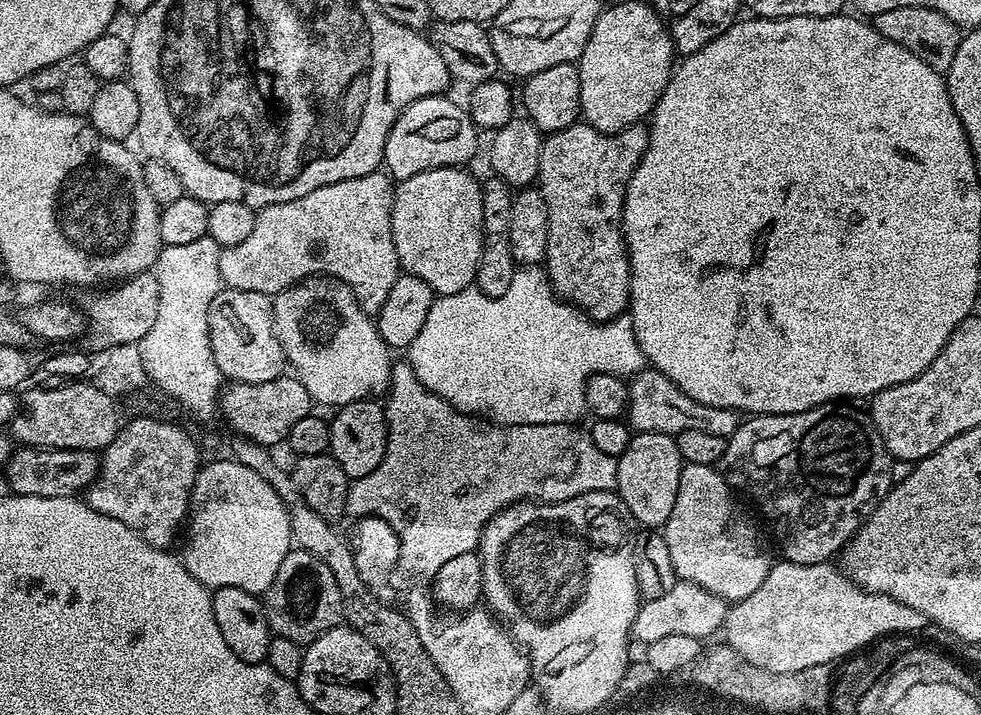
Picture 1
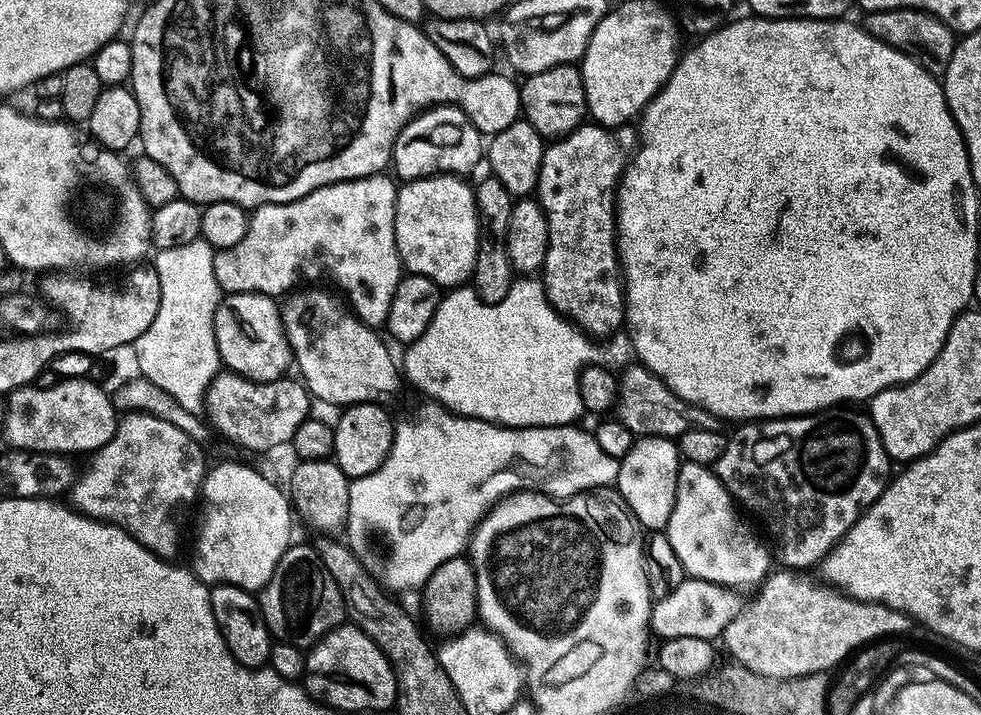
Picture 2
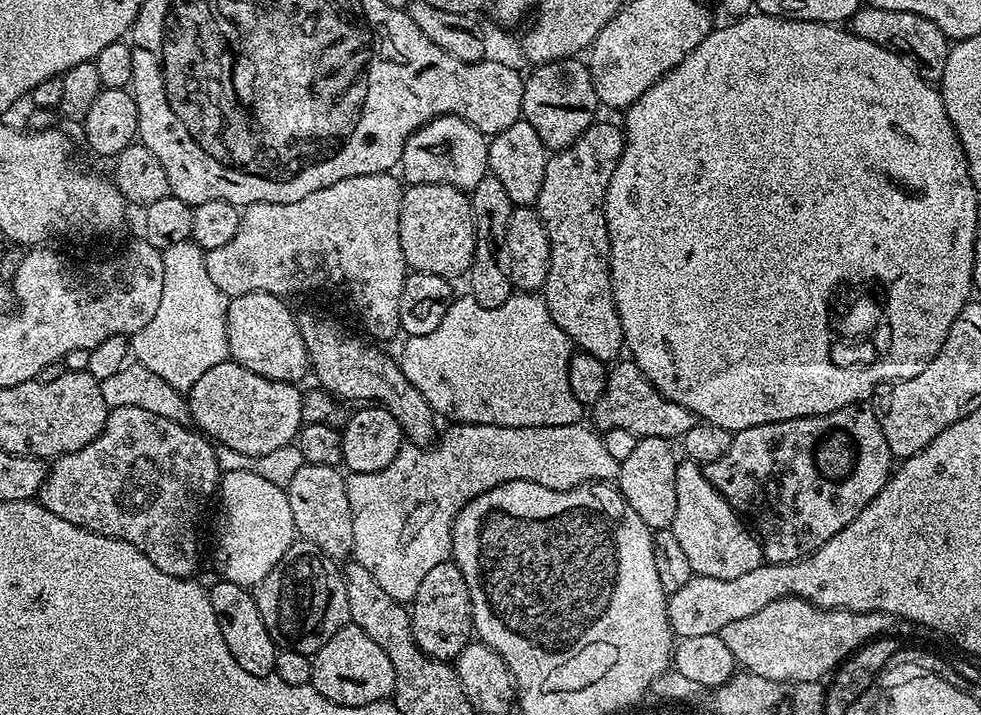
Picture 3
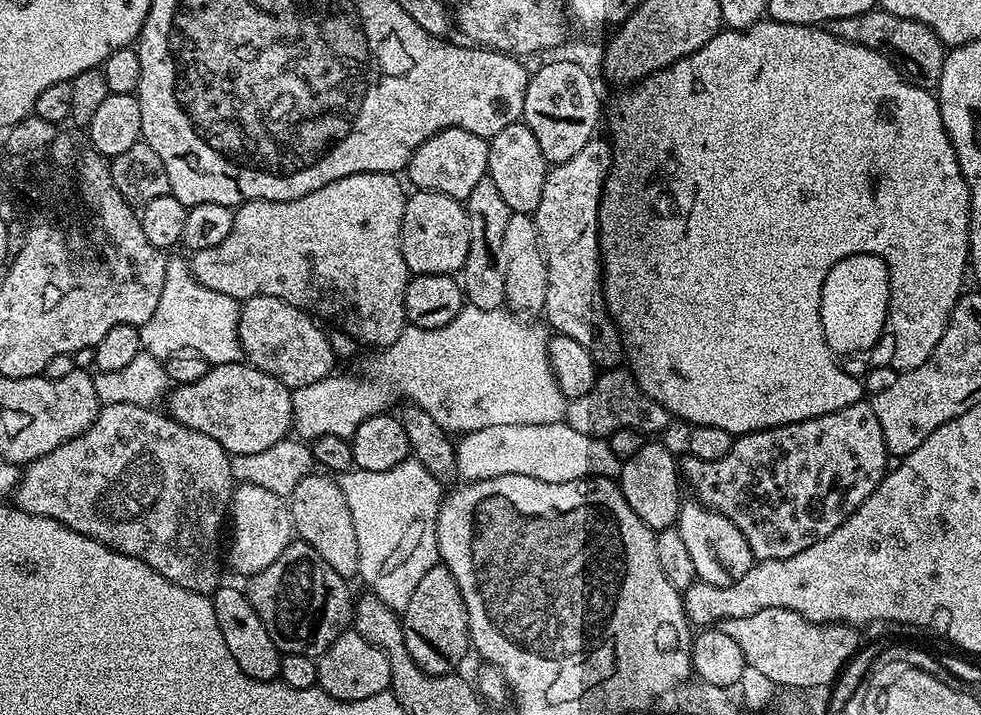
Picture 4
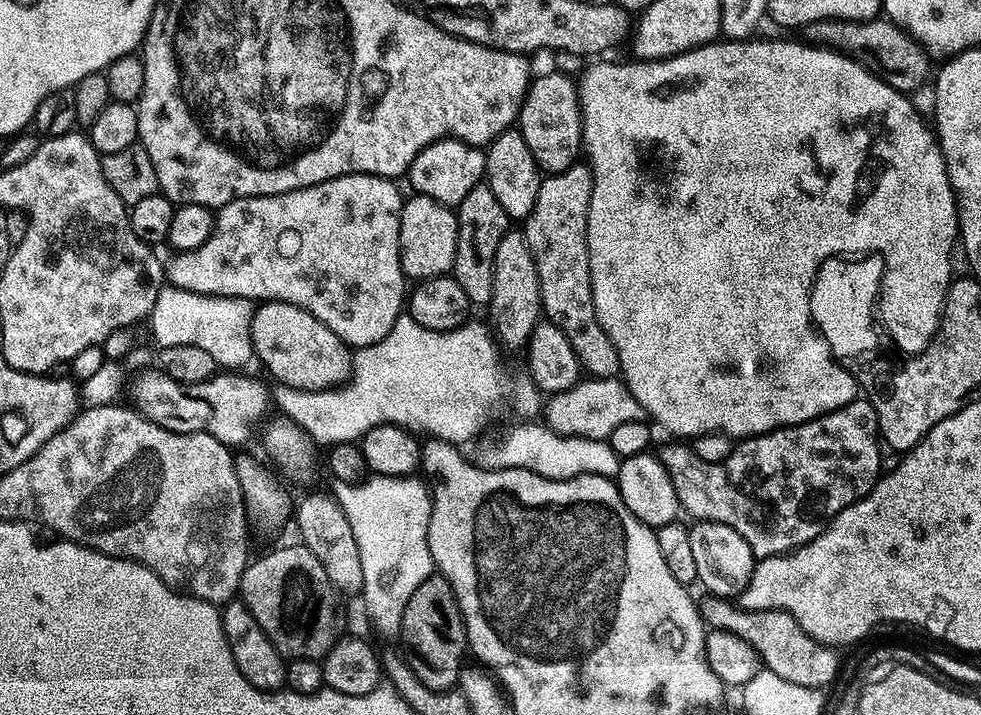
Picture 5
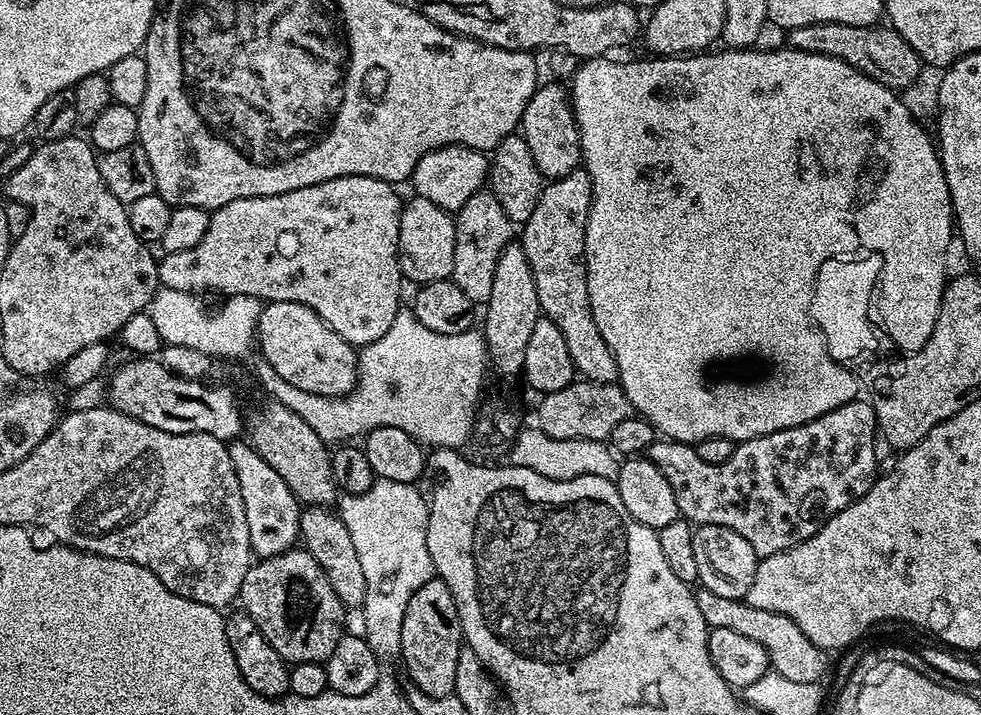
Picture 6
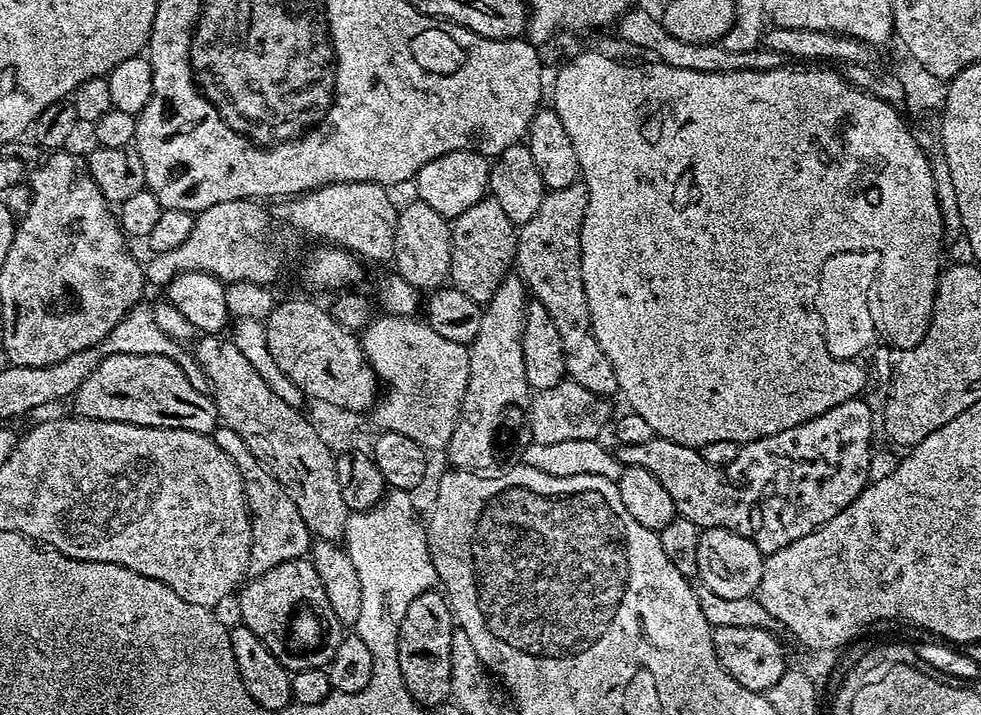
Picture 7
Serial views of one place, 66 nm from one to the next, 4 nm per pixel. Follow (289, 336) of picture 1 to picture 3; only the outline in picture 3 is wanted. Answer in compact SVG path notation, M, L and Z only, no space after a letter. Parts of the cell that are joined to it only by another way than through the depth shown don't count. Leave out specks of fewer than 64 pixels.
M301 311L299 315L297 315L296 321L300 327L300 333L302 334L304 345L308 351L311 375L313 377L316 375L316 380L320 383L317 385L322 386L323 391L331 394L333 397L339 398L341 401L344 399L360 400L356 402L371 402L373 405L390 410L390 414L394 414L398 426L404 431L404 439L407 443L428 446L437 439L438 432L432 429L434 413L430 402L426 402L426 398L422 398L420 391L408 381L406 374L402 374L399 363L397 363L393 357L391 360L391 358L380 349L383 347L377 346L375 343L361 338L359 335L356 335L357 337L347 336L347 334L344 333L343 326L340 325L338 321L331 320L328 316L319 316L316 312L303 313Z

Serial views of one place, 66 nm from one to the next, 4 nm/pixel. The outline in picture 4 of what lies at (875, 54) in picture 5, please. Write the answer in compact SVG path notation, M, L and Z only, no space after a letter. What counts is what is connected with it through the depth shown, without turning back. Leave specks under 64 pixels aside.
M877 6L866 14L854 14L850 18L827 21L826 27L828 32L839 40L881 52L893 64L902 66L903 75L920 88L939 89L946 48L922 22L898 18L898 14L890 14Z

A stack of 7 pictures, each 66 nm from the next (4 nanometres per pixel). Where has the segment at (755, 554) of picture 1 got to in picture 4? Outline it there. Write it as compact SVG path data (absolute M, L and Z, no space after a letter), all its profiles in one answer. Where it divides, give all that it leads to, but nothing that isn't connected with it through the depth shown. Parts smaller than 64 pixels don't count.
M688 498L680 505L680 516L674 525L678 534L682 534L682 539L694 561L694 570L697 577L705 584L714 586L730 586L746 574L754 563L754 557L748 539L740 533L738 526L730 522L722 514L718 514L714 508L707 508L695 498Z

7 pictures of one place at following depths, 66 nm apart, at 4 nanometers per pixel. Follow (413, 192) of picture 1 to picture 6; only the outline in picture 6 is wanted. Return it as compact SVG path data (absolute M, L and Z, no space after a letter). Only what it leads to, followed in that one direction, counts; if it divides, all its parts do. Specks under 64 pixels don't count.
M413 195L411 199L400 210L398 258L401 277L405 281L413 280L416 286L447 280L454 270L455 219L446 210L434 206L434 202L426 202L426 198Z

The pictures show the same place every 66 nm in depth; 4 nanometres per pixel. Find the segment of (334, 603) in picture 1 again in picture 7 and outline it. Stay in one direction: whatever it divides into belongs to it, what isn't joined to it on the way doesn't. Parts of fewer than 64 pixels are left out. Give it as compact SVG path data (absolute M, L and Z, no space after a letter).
M311 559L282 562L261 576L252 576L239 589L240 617L242 623L286 666L289 672L301 672L311 668L327 669L334 658L334 650L344 640L345 625L338 622L326 598L322 578L314 570Z

